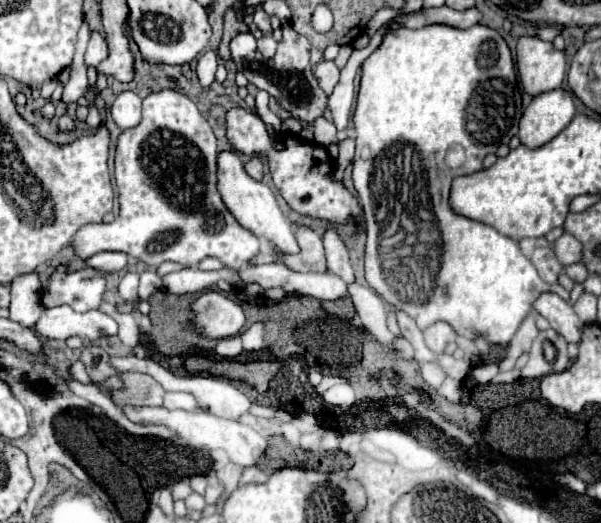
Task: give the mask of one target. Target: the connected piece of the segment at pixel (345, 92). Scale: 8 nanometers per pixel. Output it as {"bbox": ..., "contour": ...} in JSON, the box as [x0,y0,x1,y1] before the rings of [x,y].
{"bbox":[328,22,402,130],"contour":[[[390,22],[386,26],[382,26],[372,38],[370,38],[370,44],[362,50],[354,50],[348,64],[342,68],[340,72],[340,82],[336,84],[334,92],[330,94],[328,98],[328,110],[332,112],[332,122],[336,124],[338,130],[346,128],[348,126],[348,118],[350,118],[350,112],[352,112],[352,100],[354,100],[354,76],[358,72],[358,68],[362,66],[362,62],[382,44],[382,38],[386,32],[394,32],[402,28],[400,22]]]}

